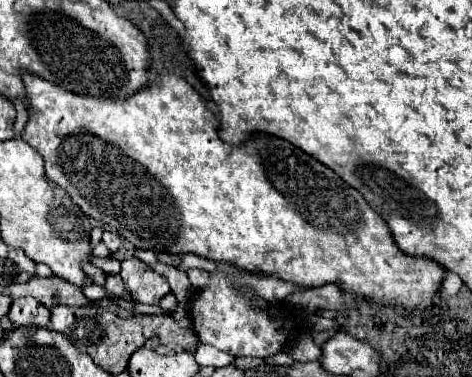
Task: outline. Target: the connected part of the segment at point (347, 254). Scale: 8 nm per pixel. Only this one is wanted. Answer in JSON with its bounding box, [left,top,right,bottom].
[23,74,445,312]

